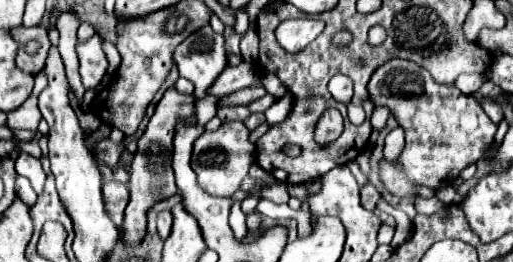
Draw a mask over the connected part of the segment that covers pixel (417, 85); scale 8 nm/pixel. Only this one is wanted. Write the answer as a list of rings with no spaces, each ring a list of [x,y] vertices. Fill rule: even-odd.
[[[403,59],[387,61],[383,67],[379,67],[373,73],[369,81],[369,93],[371,93],[371,101],[375,105],[387,105],[391,109],[391,115],[397,119],[397,123],[405,129],[405,149],[401,153],[403,173],[399,173],[395,167],[387,163],[381,163],[383,183],[387,185],[389,191],[393,191],[401,199],[416,197],[413,185],[421,183],[431,189],[439,189],[455,181],[467,165],[477,163],[477,159],[483,155],[483,151],[493,141],[493,135],[497,131],[497,125],[489,121],[481,103],[473,95],[463,95],[459,89],[451,85],[441,85],[433,81],[431,75],[423,67],[415,65],[413,61],[403,61]]]

